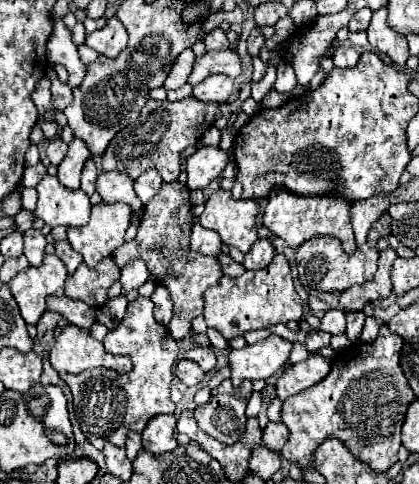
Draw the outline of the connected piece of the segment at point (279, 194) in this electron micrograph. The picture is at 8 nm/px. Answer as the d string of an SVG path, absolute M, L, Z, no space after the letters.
M276 188L268 196L268 206L262 216L262 224L272 230L276 236L284 238L288 246L298 248L298 244L314 238L314 236L334 236L342 242L344 252L354 252L354 230L350 228L350 200L342 194L326 194L326 196L294 196L294 192L286 192L286 188Z

